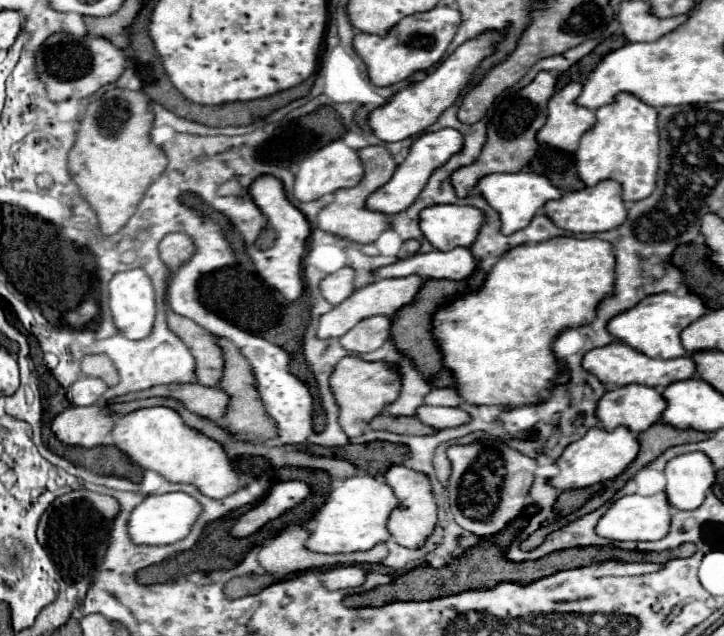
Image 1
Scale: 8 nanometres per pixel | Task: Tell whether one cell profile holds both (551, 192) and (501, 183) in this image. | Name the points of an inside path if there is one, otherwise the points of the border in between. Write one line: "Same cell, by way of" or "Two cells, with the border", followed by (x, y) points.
Same cell, by way of (532, 180)

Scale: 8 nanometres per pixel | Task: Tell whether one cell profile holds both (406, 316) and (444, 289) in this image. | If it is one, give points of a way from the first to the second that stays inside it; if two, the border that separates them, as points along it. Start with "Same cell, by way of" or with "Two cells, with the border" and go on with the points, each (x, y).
Same cell, by way of (425, 305)

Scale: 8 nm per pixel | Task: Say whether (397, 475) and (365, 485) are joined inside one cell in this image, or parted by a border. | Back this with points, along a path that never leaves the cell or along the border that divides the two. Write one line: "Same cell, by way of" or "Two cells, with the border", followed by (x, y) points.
Two cells, with the border (382, 478), (392, 488), (392, 492), (394, 492), (394, 496), (396, 496), (399, 502), (388, 518), (388, 530), (390, 531), (391, 539)

